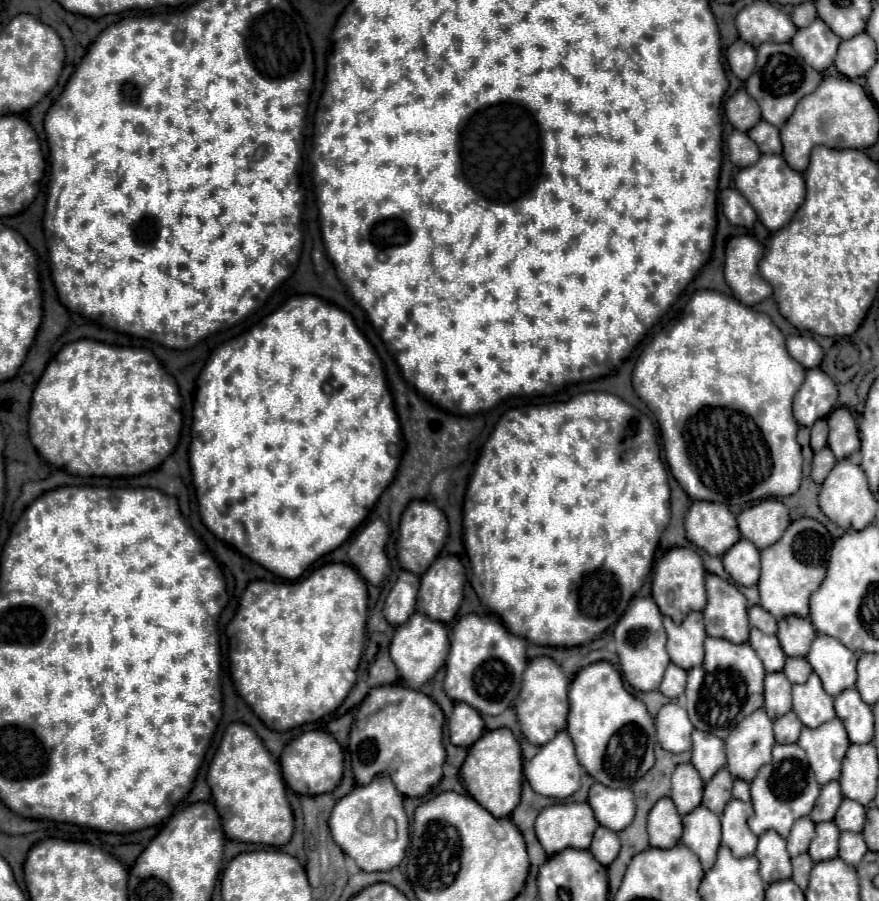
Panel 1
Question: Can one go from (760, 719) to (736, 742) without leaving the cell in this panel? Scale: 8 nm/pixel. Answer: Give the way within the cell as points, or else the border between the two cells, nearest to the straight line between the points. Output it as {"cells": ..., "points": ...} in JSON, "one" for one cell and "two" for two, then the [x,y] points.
{"cells":"one","points":[[749,731]]}

